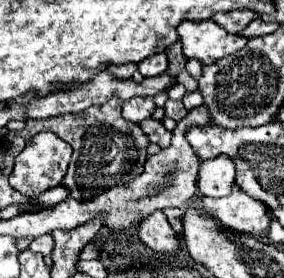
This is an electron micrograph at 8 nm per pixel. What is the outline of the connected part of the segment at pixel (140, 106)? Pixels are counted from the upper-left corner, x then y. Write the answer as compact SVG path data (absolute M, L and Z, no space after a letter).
M129 98L129 102L123 104L123 118L131 122L141 122L155 112L155 102L153 98Z

